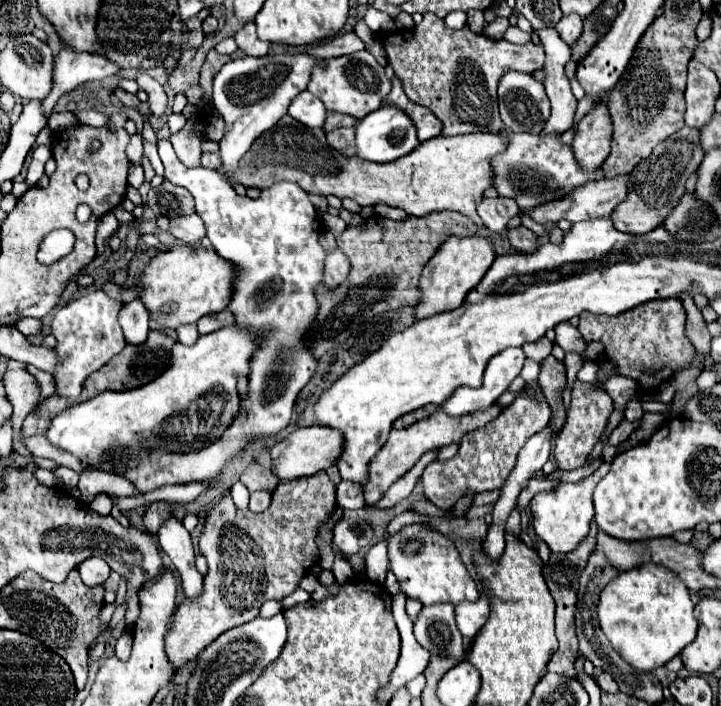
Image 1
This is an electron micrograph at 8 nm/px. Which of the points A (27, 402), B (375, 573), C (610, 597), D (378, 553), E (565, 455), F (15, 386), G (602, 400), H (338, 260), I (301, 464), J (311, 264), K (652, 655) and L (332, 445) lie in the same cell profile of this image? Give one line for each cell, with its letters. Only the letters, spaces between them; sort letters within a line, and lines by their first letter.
A F
B D
C K
E G
H
I L
J

